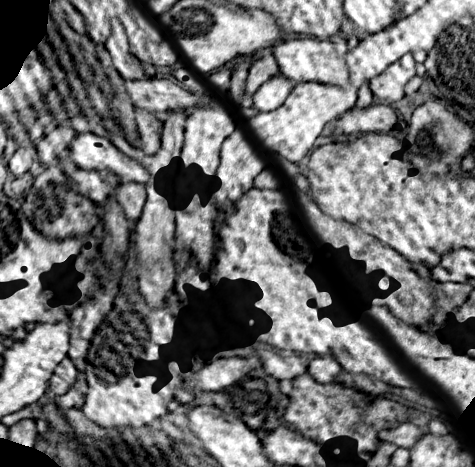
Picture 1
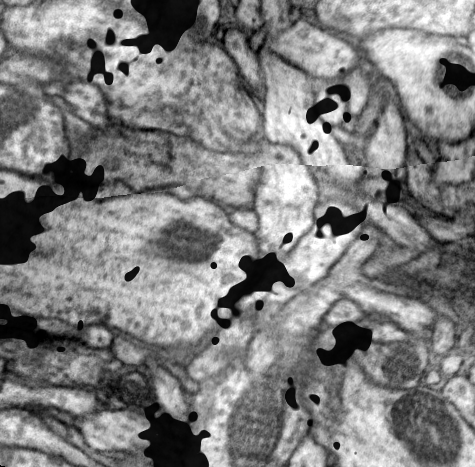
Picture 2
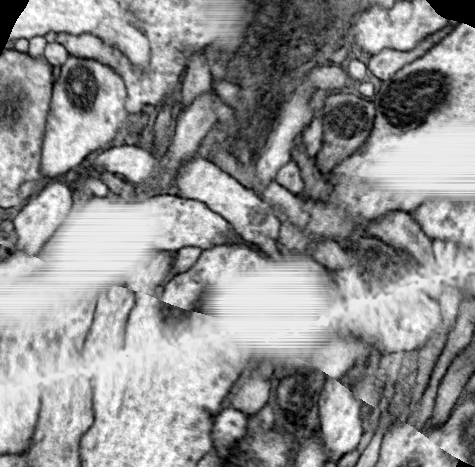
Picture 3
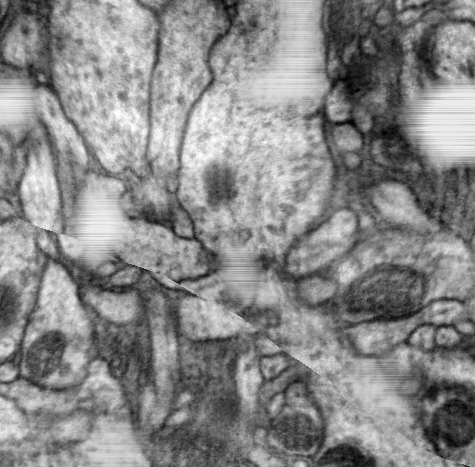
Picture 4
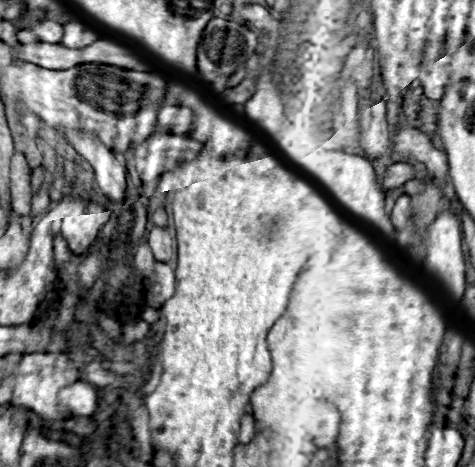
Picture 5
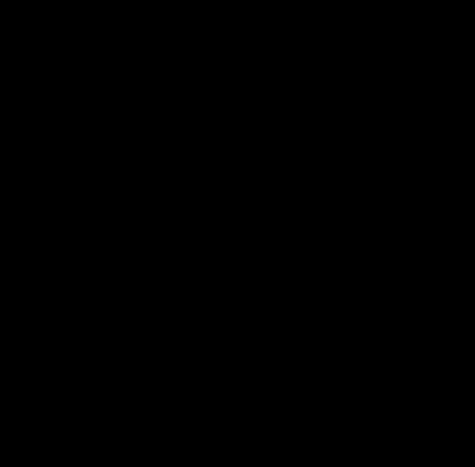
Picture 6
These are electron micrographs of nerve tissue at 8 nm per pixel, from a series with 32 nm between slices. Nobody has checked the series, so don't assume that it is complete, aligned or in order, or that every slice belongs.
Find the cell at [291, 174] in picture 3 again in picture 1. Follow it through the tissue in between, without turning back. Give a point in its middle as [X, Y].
[131, 195]

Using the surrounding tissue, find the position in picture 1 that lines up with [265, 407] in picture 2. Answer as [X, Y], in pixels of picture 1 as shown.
[121, 328]

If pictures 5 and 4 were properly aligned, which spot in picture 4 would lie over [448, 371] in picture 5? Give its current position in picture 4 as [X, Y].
[32, 14]

